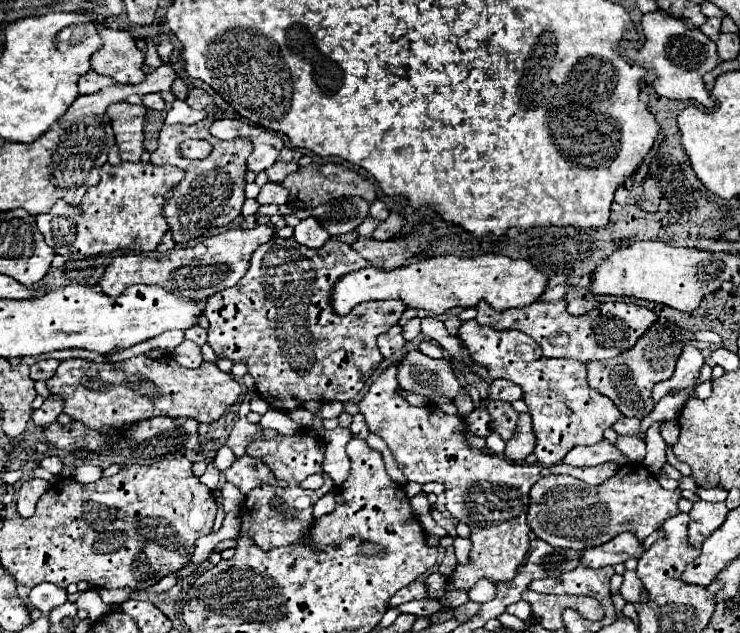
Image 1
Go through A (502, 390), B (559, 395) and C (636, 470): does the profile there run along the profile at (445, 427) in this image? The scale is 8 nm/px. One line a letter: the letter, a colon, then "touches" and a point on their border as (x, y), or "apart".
A: apart
B: touches (549, 465)
C: touches (561, 474)

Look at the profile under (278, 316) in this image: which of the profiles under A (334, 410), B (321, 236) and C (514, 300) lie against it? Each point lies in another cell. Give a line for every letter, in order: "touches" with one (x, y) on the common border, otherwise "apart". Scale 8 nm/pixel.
A: touches (334, 400)
B: touches (306, 245)
C: touches (358, 304)

